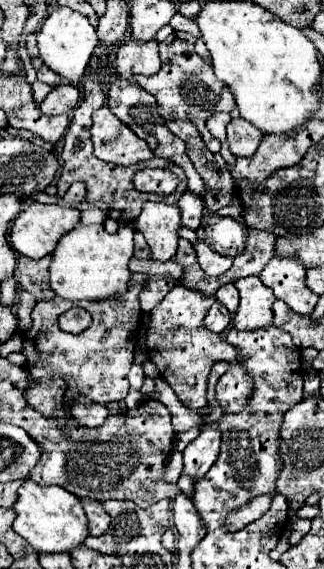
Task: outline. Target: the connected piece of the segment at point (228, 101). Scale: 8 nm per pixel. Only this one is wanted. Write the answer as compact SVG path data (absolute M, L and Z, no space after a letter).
M172 31L168 35L168 39L164 43L160 43L160 59L162 59L160 73L152 75L152 77L138 75L136 83L140 83L150 95L156 97L158 113L162 117L194 121L206 147L212 153L218 153L220 141L208 133L206 119L216 111L232 111L236 105L234 105L234 97L232 97L230 89L214 77L212 65L194 51L194 43L196 43L194 35L182 33L182 31Z

